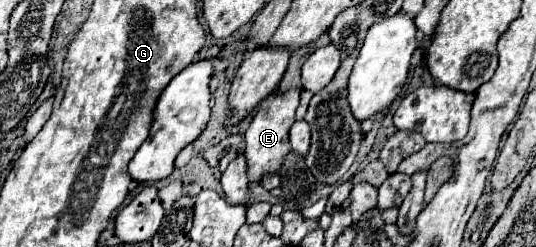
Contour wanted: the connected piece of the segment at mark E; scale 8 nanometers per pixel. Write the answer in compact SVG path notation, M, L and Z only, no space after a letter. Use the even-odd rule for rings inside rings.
M289 90L285 94L271 94L269 98L265 98L259 104L259 108L245 132L245 144L247 144L245 156L247 156L249 184L261 182L263 176L277 174L281 170L285 156L291 152L289 128L295 122L295 108L299 106L299 94L301 94L301 90Z

